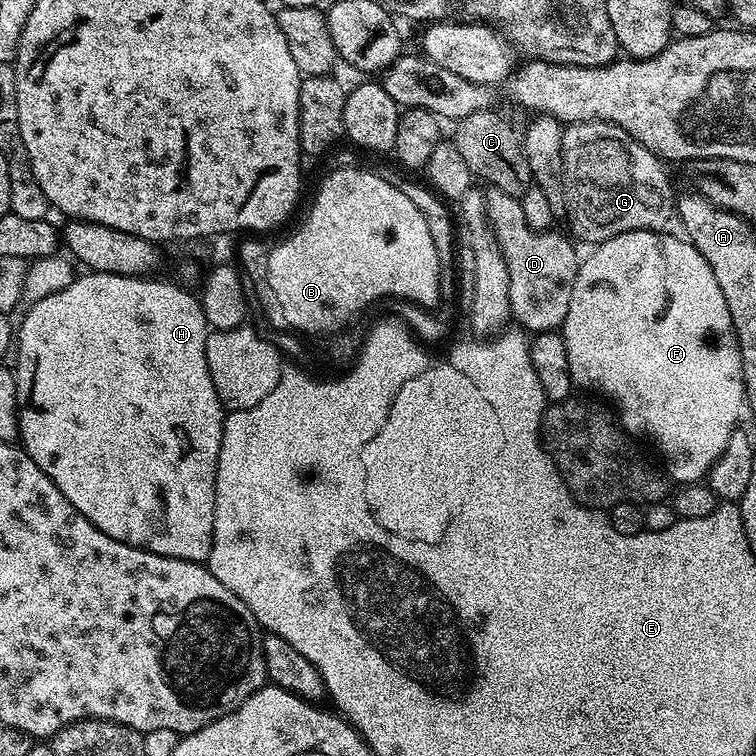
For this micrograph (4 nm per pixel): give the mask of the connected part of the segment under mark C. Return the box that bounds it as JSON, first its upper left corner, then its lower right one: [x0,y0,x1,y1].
[454,110,532,197]

